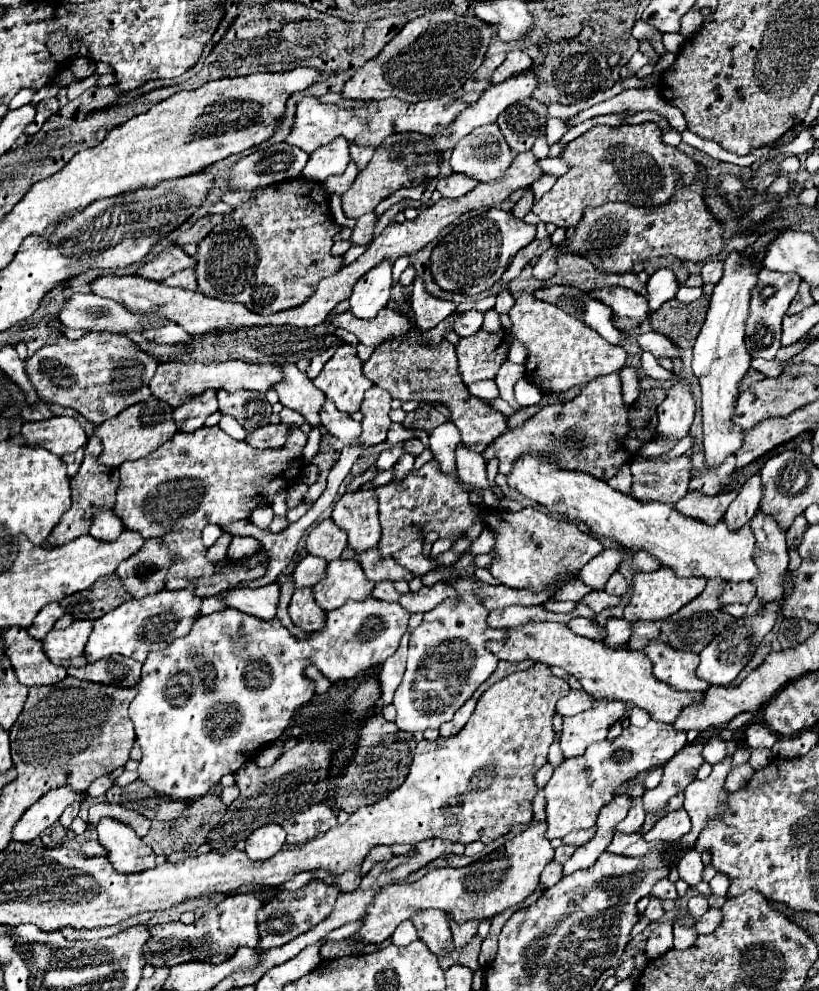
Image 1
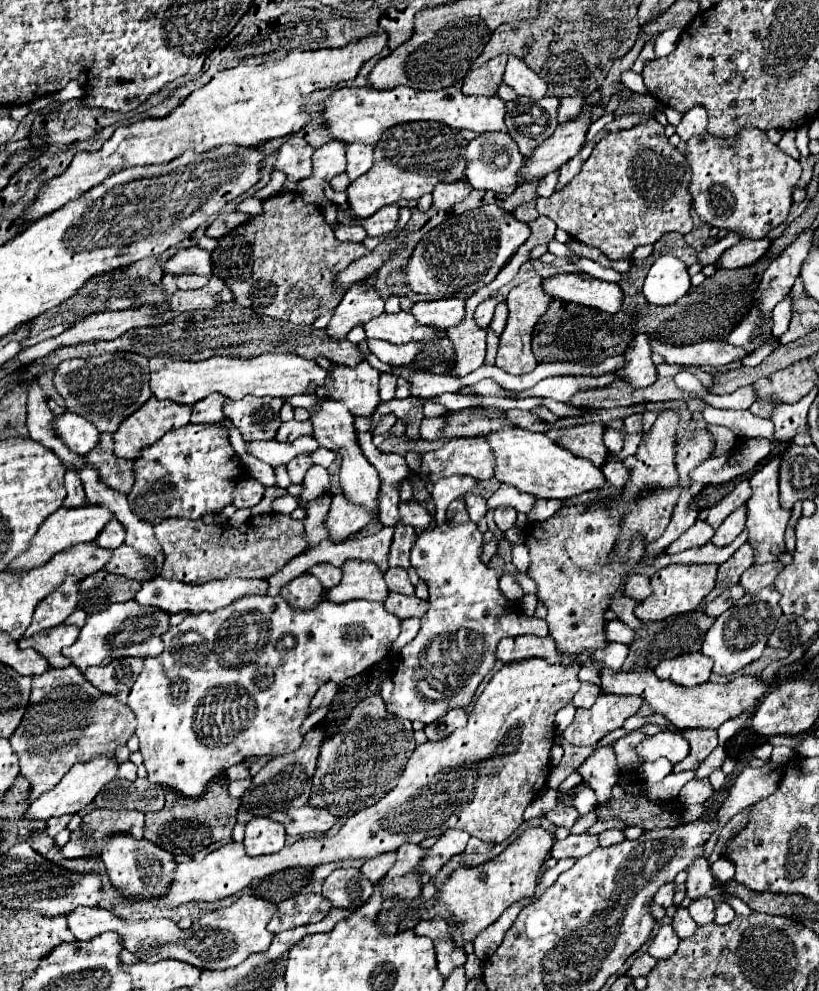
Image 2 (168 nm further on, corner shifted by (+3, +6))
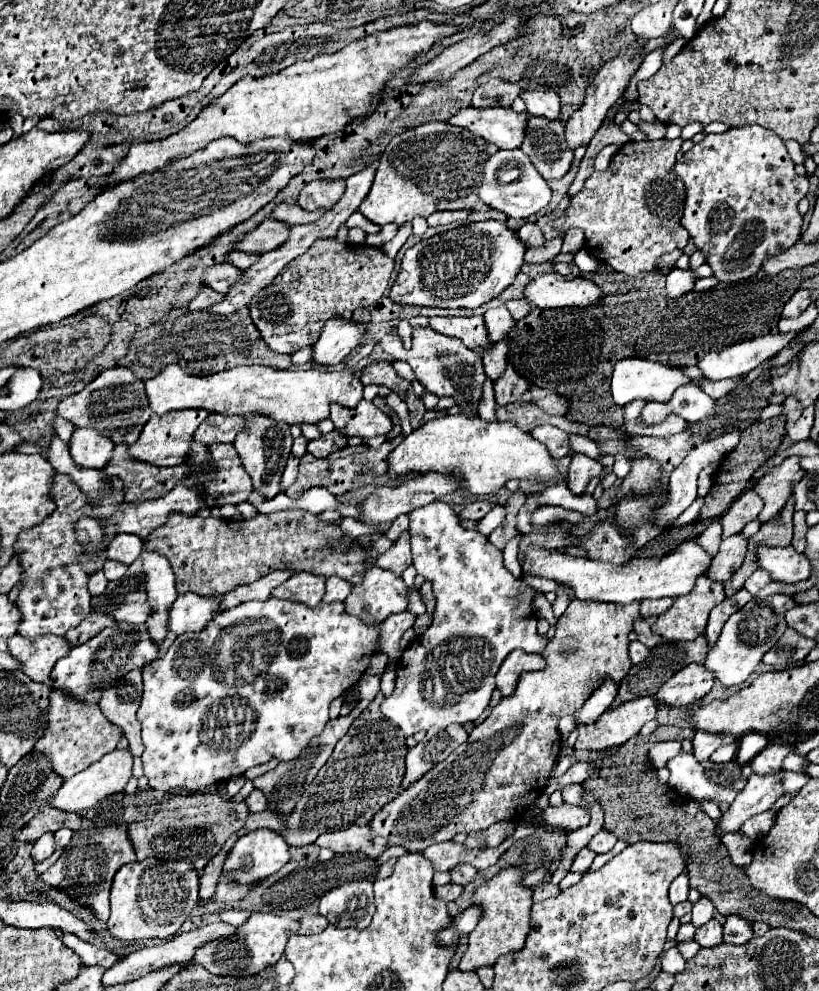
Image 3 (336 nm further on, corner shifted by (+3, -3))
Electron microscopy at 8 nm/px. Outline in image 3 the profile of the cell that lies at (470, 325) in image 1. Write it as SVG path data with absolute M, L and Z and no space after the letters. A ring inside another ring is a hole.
M499 306L485 312L485 324L491 334L491 342L501 342L515 328L517 322L505 306Z

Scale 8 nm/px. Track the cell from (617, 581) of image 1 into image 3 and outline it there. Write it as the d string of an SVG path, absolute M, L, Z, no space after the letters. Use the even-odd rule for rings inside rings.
M663 598L663 600L643 600L641 602L641 616L649 618L649 616L661 616L663 612L667 612L667 608L671 608L675 600L673 598Z

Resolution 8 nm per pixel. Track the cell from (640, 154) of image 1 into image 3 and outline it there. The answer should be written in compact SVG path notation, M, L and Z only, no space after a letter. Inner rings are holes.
M683 138L649 140L639 144L627 142L613 158L609 170L593 172L593 176L585 182L583 190L573 198L565 216L559 220L553 220L553 226L565 232L569 228L581 228L585 232L587 252L593 254L597 260L609 264L617 272L625 272L627 276L637 276L641 272L657 270L657 262L661 256L665 256L675 248L681 250L689 242L689 232L681 226L685 188L683 188L683 182L671 176L671 168L675 166L681 144L683 144Z

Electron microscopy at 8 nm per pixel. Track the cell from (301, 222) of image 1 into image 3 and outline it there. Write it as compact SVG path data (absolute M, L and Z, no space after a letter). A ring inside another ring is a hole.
M335 238L315 240L303 256L283 268L271 286L263 288L263 292L251 300L249 310L253 324L269 350L291 356L301 348L311 346L329 318L351 320L357 308L377 302L389 284L393 266L395 260L383 254L381 248L367 244L349 246Z

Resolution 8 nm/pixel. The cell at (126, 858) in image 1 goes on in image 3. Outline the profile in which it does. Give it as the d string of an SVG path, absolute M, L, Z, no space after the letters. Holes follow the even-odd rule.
M147 858L143 862L125 864L113 880L111 916L107 928L111 936L123 942L139 942L147 938L171 938L183 922L199 906L199 874L189 862L169 862Z

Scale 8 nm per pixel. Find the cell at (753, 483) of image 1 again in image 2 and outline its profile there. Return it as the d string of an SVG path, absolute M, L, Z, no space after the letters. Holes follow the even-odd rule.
M743 503L739 509L735 509L735 511L721 523L721 527L715 531L711 543L717 545L717 547L729 545L729 543L745 529L745 521L747 521L747 505Z

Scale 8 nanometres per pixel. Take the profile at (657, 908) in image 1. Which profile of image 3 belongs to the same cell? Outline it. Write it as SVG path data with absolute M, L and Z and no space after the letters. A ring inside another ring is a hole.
M683 872L671 882L669 900L671 900L671 904L679 904L679 902L685 902L687 896L689 896L689 876Z

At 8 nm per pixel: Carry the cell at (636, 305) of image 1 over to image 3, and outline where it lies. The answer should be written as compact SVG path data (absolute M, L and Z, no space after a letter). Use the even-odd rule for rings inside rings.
M557 272L539 274L533 278L525 290L525 300L537 308L569 308L569 306L589 306L601 300L601 290L593 282L579 276L561 276Z

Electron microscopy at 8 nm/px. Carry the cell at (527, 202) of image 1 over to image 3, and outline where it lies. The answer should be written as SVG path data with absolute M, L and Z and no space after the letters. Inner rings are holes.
M531 222L525 224L525 226L517 232L517 236L519 236L519 240L523 240L523 244L525 244L527 248L537 248L537 246L543 246L543 244L545 244L545 238L543 238L539 226L537 226L537 224L531 224Z

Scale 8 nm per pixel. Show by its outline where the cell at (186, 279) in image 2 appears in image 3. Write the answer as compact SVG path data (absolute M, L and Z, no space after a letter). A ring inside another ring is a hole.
M205 288L197 298L193 298L189 302L189 310L207 310L207 308L211 308L213 304L217 304L221 300L223 300L223 294L215 292L211 288Z

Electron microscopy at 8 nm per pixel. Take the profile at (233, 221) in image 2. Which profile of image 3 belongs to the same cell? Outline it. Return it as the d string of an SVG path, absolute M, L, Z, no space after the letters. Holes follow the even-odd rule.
M265 220L261 222L253 232L249 232L245 238L241 238L235 246L241 252L257 252L265 254L279 246L283 246L289 240L291 226L279 220Z

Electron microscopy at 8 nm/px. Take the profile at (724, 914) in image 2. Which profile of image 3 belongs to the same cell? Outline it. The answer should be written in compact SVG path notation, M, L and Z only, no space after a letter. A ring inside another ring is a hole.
M729 916L723 924L723 936L727 944L747 944L753 938L751 924L739 916Z

